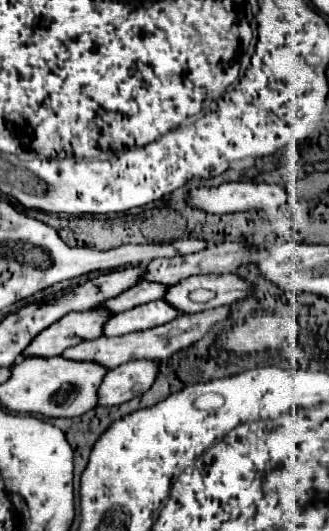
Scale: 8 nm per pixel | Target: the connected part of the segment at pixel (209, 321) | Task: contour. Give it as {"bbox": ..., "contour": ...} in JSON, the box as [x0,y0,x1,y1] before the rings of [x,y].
{"bbox":[63,306,229,368],"contour":[[[221,306],[221,308],[213,308],[213,310],[203,310],[203,312],[197,312],[197,314],[181,314],[177,316],[175,320],[163,324],[163,326],[155,326],[151,330],[141,330],[141,332],[131,332],[131,334],[125,334],[125,336],[117,336],[117,338],[107,338],[107,336],[101,336],[101,338],[95,338],[95,340],[85,340],[73,348],[67,348],[63,352],[63,358],[67,360],[77,360],[77,362],[95,362],[95,364],[101,364],[105,368],[115,368],[119,364],[125,364],[129,360],[165,360],[169,358],[173,352],[181,350],[181,348],[187,348],[189,344],[201,340],[201,336],[207,334],[207,330],[211,326],[215,326],[217,322],[225,320],[227,318],[227,312],[229,308],[227,306]]]}

